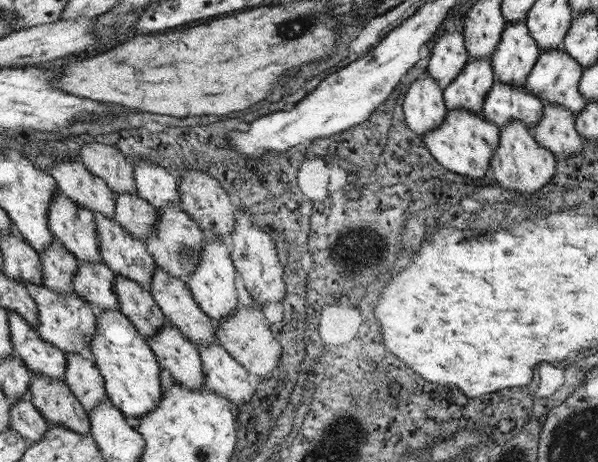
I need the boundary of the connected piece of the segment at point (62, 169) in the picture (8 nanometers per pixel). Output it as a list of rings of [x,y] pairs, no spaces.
[[[79,159],[57,161],[57,165],[51,167],[49,173],[57,181],[59,191],[75,201],[79,207],[103,213],[111,219],[115,217],[117,195],[107,187],[101,177],[87,171]]]

